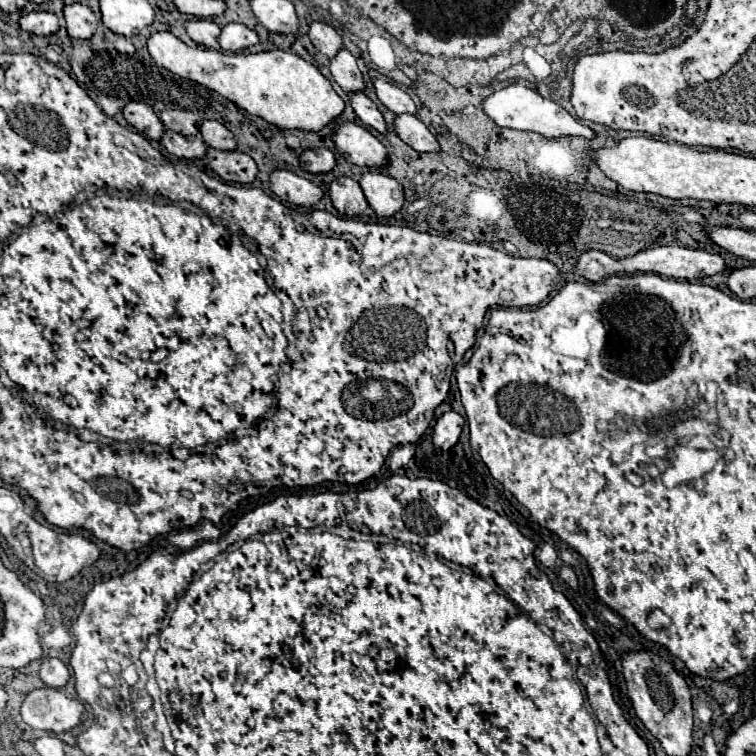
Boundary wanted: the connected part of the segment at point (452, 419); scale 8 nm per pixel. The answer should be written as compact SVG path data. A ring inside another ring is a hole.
M454 410L444 412L434 426L434 434L432 434L434 444L442 450L450 450L458 442L462 428L464 428L464 418L460 414L456 414Z

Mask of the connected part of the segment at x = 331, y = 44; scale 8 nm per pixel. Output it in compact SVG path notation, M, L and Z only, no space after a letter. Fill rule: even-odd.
M312 22L308 36L310 36L312 44L328 58L334 58L338 54L338 50L342 48L340 34L332 26L328 26L324 22Z

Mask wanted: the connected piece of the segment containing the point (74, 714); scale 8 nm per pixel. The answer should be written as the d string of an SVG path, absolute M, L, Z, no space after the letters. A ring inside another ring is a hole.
M56 688L32 690L20 708L20 714L28 726L54 734L80 726L84 722L84 712L86 708L82 702L64 696Z

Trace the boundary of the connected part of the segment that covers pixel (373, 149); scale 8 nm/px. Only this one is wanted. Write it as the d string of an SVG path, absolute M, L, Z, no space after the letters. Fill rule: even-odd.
M344 122L334 134L334 144L338 154L356 166L364 168L380 168L388 160L388 150L384 144L372 136L366 128L354 124L354 122Z

